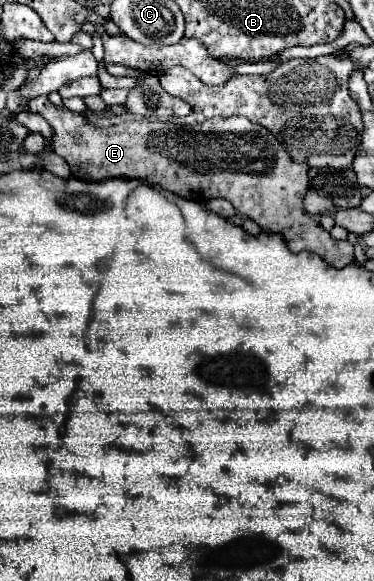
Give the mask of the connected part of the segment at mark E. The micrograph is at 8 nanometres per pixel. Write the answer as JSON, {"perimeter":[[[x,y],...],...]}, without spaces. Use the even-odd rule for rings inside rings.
{"perimeter":[[[46,95],[26,105],[30,111],[46,117],[54,127],[52,149],[66,159],[76,179],[142,179],[184,199],[206,201],[222,197],[228,199],[238,213],[256,221],[262,231],[280,233],[294,253],[316,253],[336,269],[354,261],[352,245],[332,239],[330,233],[304,211],[302,201],[308,191],[310,167],[292,161],[266,127],[246,117],[212,117],[198,125],[180,127],[162,121],[126,121],[114,127],[96,127],[82,113],[52,105]]]}

